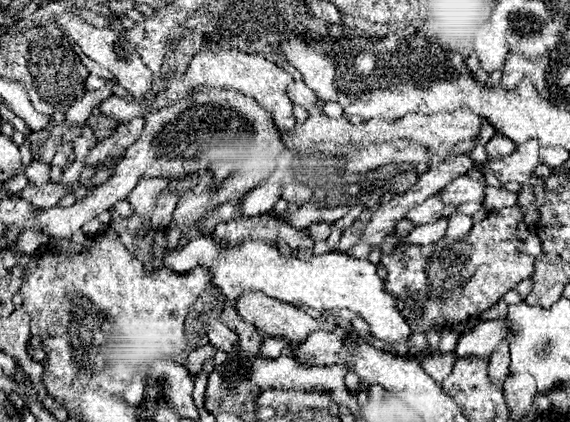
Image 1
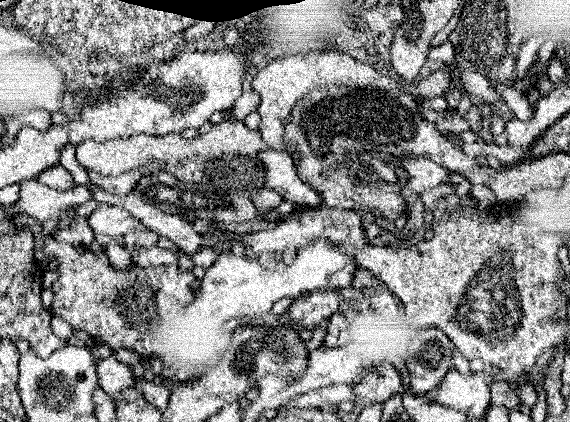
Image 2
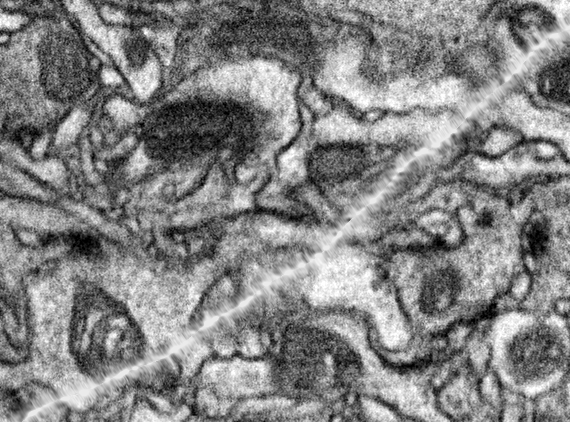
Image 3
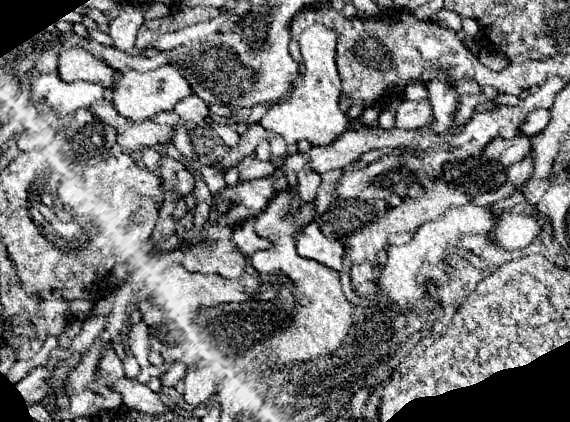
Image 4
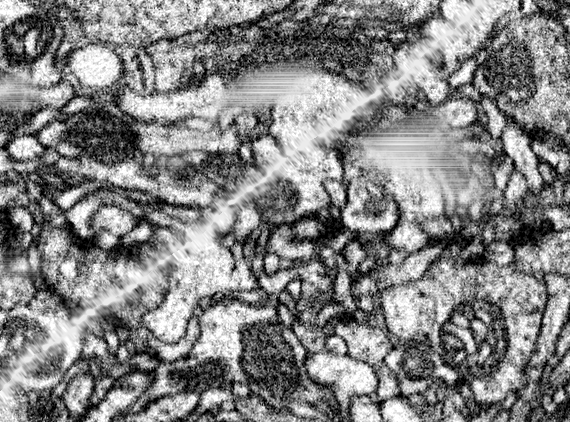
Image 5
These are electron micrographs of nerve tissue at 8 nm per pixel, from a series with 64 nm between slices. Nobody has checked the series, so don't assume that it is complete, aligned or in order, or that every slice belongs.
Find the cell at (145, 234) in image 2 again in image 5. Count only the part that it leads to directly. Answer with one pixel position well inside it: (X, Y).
(119, 221)

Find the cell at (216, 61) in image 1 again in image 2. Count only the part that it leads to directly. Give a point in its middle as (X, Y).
(283, 82)

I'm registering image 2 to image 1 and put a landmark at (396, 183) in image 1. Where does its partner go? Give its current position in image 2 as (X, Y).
(166, 200)

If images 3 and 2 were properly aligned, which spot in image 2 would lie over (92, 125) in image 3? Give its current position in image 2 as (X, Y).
(465, 97)

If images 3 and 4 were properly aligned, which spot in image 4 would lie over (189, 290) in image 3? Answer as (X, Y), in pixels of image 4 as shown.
(151, 191)

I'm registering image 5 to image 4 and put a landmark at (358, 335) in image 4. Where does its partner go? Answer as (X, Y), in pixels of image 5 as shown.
(286, 65)

